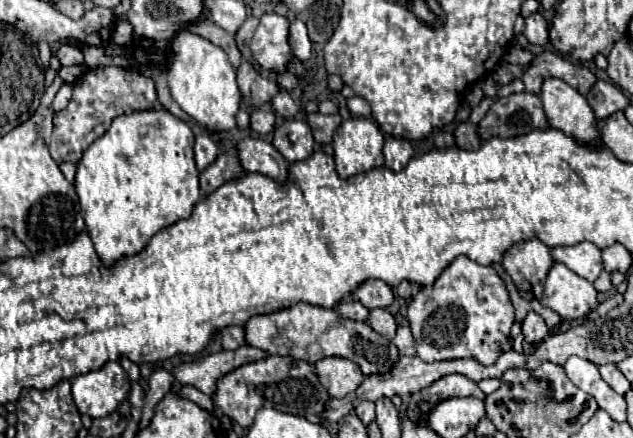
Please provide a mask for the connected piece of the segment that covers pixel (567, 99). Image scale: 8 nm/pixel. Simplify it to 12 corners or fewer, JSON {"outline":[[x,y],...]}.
{"outline":[[559,78],[541,100],[551,128],[583,144],[599,130],[587,100]]}

